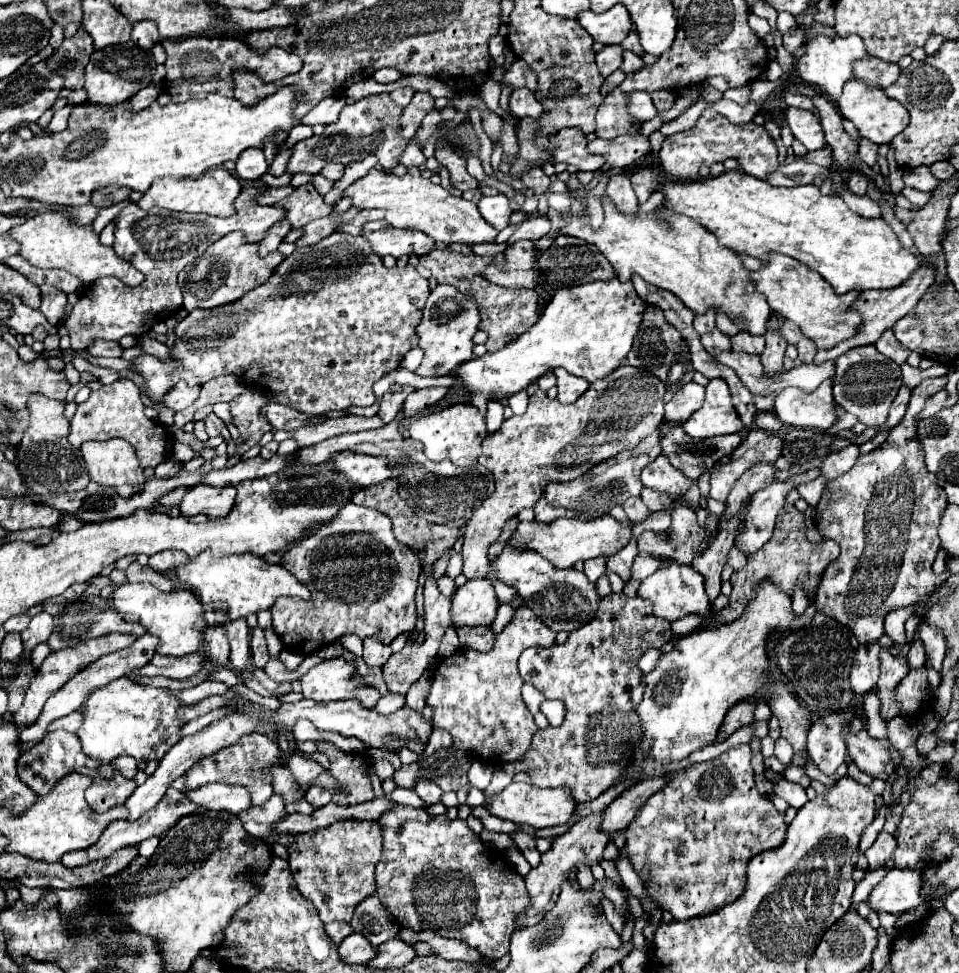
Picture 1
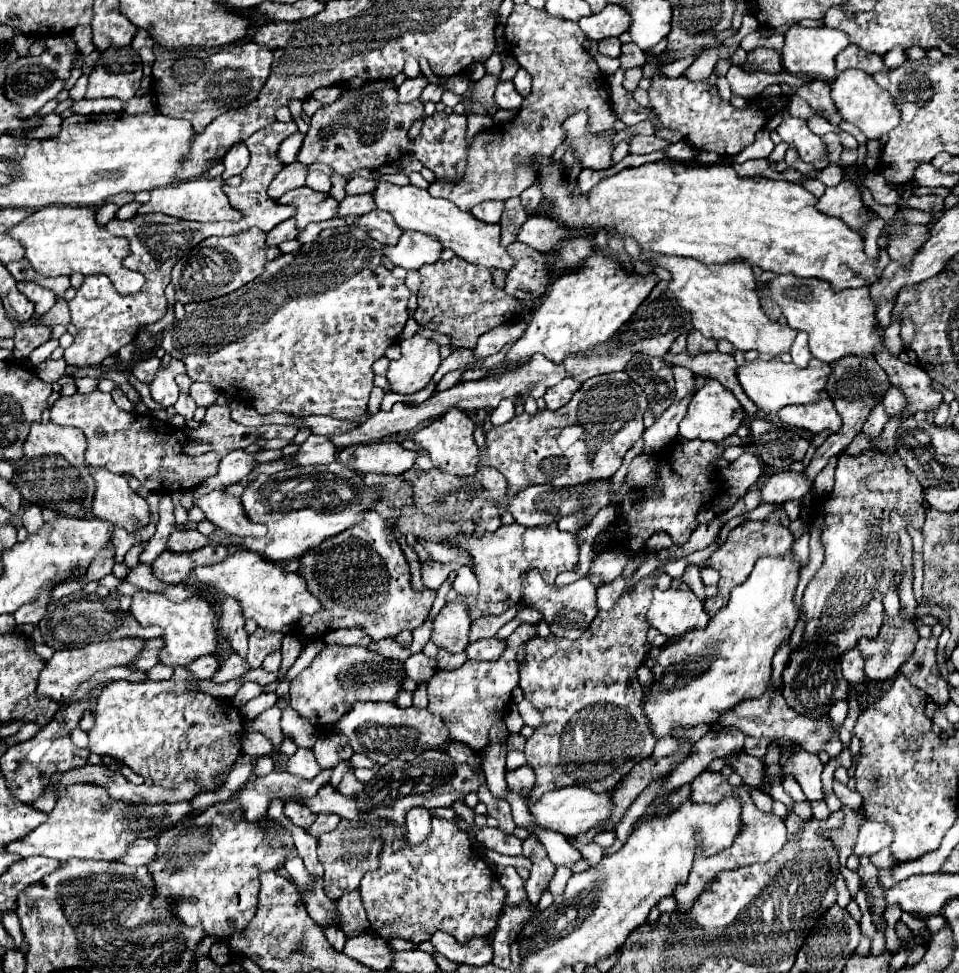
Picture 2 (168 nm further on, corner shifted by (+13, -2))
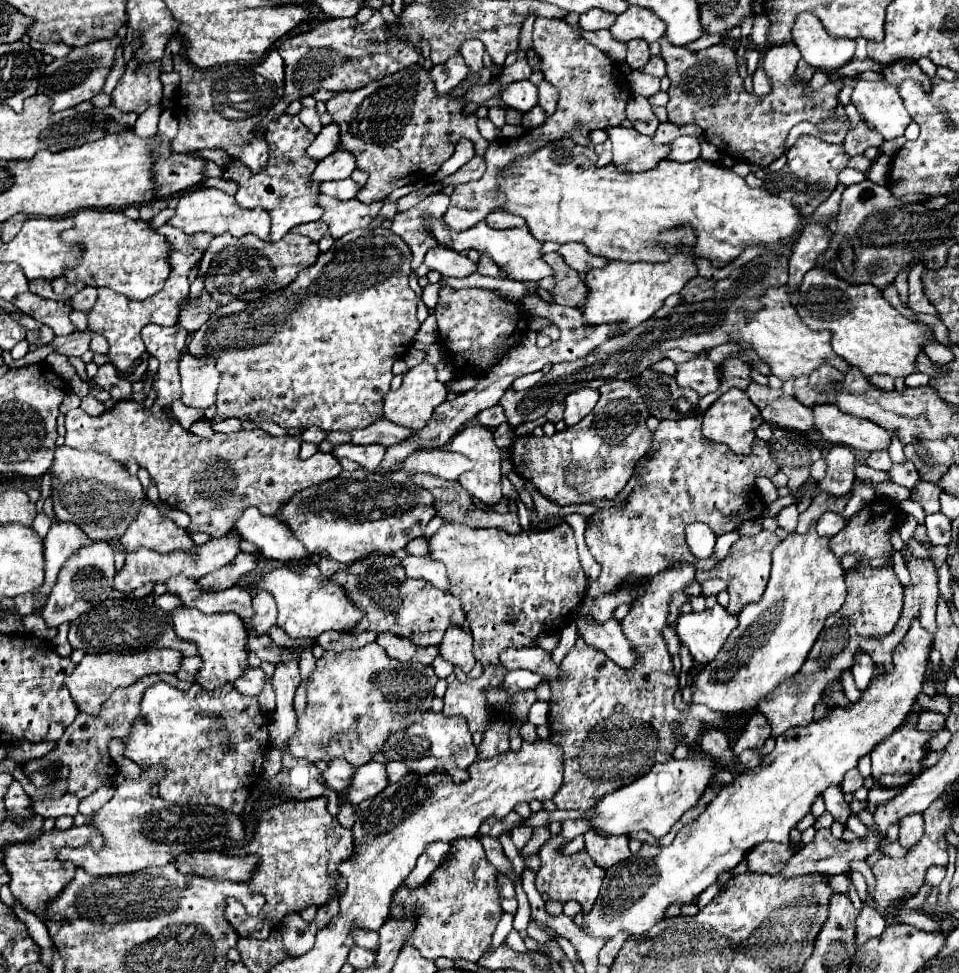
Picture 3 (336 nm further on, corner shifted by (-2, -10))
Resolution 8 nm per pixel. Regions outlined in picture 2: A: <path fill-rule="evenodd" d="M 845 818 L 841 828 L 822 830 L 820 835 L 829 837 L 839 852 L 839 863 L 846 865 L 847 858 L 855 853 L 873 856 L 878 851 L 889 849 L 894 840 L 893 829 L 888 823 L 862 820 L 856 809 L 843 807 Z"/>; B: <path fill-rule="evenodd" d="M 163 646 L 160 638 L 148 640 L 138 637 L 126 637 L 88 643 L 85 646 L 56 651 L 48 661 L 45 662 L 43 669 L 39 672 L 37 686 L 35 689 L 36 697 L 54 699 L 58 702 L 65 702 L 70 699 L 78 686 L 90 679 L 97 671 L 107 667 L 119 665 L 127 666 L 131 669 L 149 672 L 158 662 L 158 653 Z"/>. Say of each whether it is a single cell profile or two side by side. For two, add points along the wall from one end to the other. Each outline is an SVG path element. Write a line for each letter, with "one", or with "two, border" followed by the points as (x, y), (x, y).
A: two, border (863, 820), (859, 825), (856, 842), (852, 848), (854, 852)
B: two, border (144, 640), (143, 646), (128, 664)

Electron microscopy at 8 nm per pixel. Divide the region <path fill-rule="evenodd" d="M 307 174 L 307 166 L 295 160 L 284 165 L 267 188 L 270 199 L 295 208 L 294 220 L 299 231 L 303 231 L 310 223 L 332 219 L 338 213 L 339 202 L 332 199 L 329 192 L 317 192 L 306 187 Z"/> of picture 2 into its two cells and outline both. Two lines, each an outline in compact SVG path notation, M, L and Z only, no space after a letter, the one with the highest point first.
M297 160L291 164L284 165L282 171L267 188L269 198L276 200L284 193L291 191L291 189L306 186L307 174L307 166L300 165Z
M299 187L276 199L280 205L295 208L296 228L303 231L310 223L327 221L337 216L339 202L329 196L329 192L317 192L310 187Z

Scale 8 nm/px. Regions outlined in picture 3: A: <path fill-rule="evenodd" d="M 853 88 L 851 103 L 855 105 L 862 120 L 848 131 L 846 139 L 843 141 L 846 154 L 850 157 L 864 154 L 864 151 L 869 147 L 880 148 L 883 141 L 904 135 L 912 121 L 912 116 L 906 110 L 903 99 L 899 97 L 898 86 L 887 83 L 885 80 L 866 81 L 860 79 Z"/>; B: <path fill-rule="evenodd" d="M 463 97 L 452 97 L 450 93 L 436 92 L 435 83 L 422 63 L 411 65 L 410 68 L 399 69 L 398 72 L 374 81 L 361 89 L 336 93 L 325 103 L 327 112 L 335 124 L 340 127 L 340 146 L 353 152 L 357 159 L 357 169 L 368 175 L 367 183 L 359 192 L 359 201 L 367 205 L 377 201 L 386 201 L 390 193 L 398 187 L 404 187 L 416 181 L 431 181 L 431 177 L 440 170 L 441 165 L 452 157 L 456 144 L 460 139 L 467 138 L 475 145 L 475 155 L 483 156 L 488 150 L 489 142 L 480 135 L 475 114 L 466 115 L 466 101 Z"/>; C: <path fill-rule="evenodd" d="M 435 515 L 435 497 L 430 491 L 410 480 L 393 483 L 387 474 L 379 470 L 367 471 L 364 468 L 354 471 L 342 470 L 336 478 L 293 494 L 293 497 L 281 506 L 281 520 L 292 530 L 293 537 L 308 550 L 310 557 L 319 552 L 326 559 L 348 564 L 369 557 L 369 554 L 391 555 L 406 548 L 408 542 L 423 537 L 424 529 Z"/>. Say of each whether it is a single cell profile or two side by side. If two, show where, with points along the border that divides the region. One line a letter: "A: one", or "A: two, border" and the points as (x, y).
A: two, border (862, 120), (874, 129), (884, 140)
B: one
C: one

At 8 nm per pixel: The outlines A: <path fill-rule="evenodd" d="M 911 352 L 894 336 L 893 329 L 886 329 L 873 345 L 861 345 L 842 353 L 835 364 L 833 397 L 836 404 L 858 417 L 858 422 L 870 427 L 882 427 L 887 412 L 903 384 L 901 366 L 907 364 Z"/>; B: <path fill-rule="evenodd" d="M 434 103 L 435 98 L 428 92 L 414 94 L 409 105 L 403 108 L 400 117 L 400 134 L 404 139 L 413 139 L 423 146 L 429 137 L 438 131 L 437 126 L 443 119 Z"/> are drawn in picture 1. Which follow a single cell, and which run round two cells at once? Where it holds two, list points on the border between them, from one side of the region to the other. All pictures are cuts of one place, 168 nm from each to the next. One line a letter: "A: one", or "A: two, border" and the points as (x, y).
A: two, border (873, 345), (887, 357), (901, 365)
B: two, border (435, 110), (430, 111), (421, 120), (413, 138)

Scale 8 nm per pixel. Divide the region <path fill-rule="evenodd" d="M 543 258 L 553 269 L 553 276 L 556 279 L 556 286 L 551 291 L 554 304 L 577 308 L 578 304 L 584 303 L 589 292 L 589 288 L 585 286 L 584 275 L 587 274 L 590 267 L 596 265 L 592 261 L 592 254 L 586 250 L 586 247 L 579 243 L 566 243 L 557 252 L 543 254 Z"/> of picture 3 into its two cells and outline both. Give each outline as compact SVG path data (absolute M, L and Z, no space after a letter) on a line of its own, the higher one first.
M566 243L560 247L557 253L564 257L567 265L583 275L587 274L590 267L596 265L592 261L592 254L586 250L584 245L579 243Z
M557 252L543 254L543 258L553 269L556 279L556 286L551 291L554 304L577 308L578 304L584 303L589 292L585 286L585 276L567 265L564 257Z

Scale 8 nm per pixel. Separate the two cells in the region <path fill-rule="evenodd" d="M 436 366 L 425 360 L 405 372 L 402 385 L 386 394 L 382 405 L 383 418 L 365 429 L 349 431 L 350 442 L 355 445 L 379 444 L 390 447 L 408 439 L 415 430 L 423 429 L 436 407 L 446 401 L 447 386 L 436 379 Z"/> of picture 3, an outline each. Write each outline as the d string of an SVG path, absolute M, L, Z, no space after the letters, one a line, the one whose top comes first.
M425 360L405 372L402 385L386 394L382 405L383 418L413 431L423 429L436 407L446 401L447 386L436 379L436 366Z
M386 418L374 421L365 429L356 429L349 431L350 442L355 445L379 444L390 447L408 439L414 431L392 423Z

